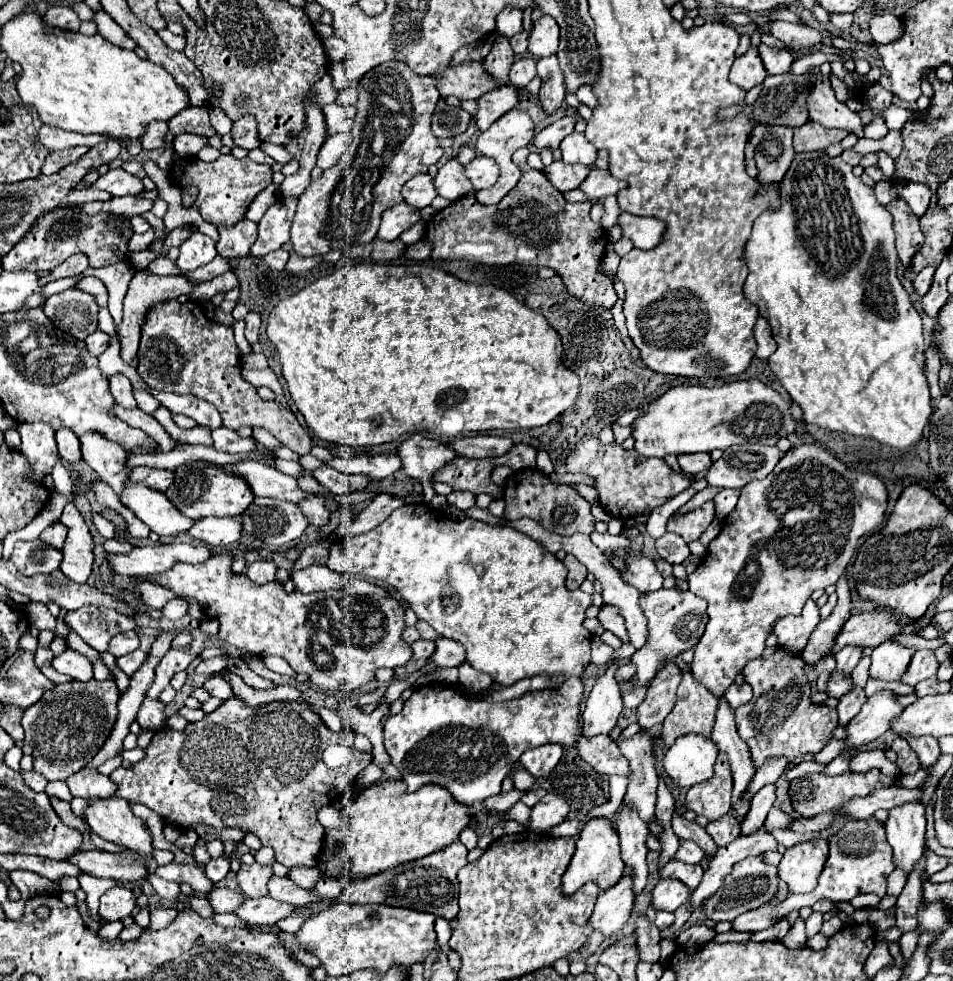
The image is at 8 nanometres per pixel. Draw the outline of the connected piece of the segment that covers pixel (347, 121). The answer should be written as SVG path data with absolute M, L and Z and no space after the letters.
M337 101L329 103L323 107L325 113L325 123L327 123L327 135L341 133L341 131L351 131L353 121L355 121L355 107L343 107Z

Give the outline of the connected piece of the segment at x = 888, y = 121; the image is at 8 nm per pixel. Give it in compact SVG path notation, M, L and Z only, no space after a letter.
M889 105L887 109L883 109L883 121L885 121L885 125L889 127L889 129L897 129L897 131L901 131L903 129L903 125L907 123L907 121L911 121L911 119L915 119L915 111L909 111L909 109L903 109L903 107L897 107L897 105Z

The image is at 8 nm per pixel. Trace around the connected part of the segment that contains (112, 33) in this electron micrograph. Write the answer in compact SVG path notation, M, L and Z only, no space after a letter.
M101 9L101 11L95 11L95 15L93 15L93 21L95 21L95 25L97 25L97 33L99 35L103 35L107 41L111 41L113 45L119 45L119 47L123 47L123 49L135 49L137 47L137 43L127 35L127 33L123 33L123 29Z

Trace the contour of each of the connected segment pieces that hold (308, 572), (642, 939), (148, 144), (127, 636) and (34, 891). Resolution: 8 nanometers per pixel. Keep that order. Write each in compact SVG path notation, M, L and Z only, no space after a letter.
M311 565L301 571L293 571L291 579L295 583L295 589L303 593L315 593L315 591L329 591L329 589L343 589L345 579L343 575L331 571L325 565Z
M637 917L637 925L635 925L635 933L637 933L637 949L639 949L639 957L641 961L647 963L657 963L661 959L661 933L655 925L651 925L645 917Z
M153 121L145 135L141 137L141 143L143 143L143 149L151 151L151 149L165 149L167 147L167 141L165 141L165 135L167 135L167 123L165 121Z
M127 631L121 633L117 637L113 637L113 641L109 643L109 653L113 653L115 657L123 657L131 651L135 651L139 647L139 637L135 631Z
M13 871L11 881L21 891L21 899L29 899L35 895L51 895L51 893L57 895L61 891L57 883L53 883L41 875L29 873L29 871Z

